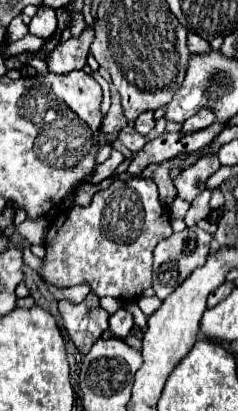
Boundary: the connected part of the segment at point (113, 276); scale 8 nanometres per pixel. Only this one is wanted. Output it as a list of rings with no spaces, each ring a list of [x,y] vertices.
[[[151,178],[113,180],[109,188],[95,192],[89,206],[61,212],[45,236],[47,256],[41,276],[57,288],[89,284],[99,298],[111,296],[123,302],[139,298],[151,286],[153,248],[173,232],[169,212],[157,198],[157,186]]]

